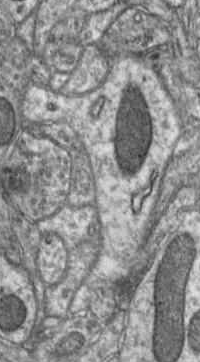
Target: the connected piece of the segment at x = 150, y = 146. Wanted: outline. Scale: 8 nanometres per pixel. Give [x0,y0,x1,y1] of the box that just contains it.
[21,55,183,315]

